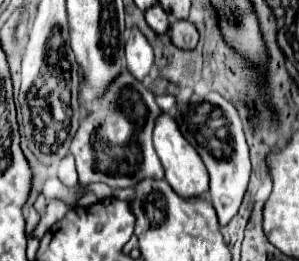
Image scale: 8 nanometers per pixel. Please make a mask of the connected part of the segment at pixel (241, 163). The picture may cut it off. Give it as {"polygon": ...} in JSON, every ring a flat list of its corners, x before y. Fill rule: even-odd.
{"polygon":[[208,92,204,96,194,94,188,102,178,102,174,110,174,120,182,132,182,136,190,142,190,146,196,148,200,154,204,166,210,174,210,204,214,206,218,214,220,226,226,226,238,212,248,180,250,180,250,156,248,156,248,144,242,132,242,120,236,112,236,108,222,98,218,92]]}

